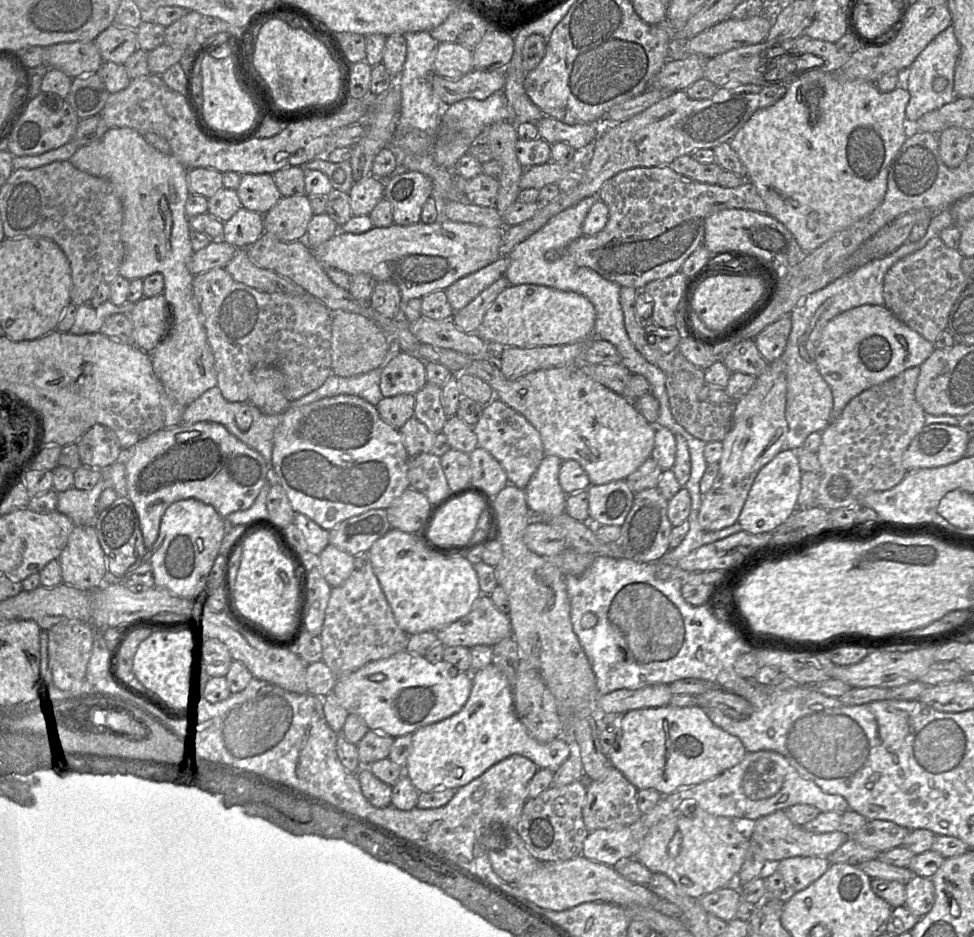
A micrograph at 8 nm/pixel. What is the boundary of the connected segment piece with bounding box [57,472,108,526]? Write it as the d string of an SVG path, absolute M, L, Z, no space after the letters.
M103 472L103 478L91 490L80 490L73 487L67 491L58 492L57 511L65 514L69 519L71 519L71 521L75 524L75 526L93 526L93 525L95 526L95 522L99 514L97 510L97 503L100 498L100 495L106 488L108 488L108 481L106 481L106 479L104 478L104 472Z

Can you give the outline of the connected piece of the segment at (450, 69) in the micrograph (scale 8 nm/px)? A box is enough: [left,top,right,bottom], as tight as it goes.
[434,42,473,80]

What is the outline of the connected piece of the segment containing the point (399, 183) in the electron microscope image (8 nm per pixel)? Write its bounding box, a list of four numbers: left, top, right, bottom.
[384,169,433,224]

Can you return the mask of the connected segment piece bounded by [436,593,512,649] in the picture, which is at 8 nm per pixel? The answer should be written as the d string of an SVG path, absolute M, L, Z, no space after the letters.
M481 593L467 615L437 630L436 634L438 641L445 647L493 647L512 636L512 627L509 616L495 607L489 595Z

